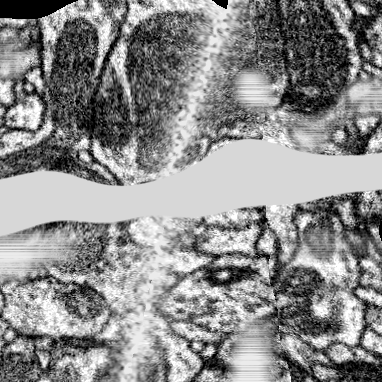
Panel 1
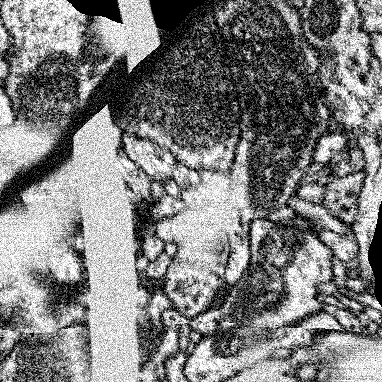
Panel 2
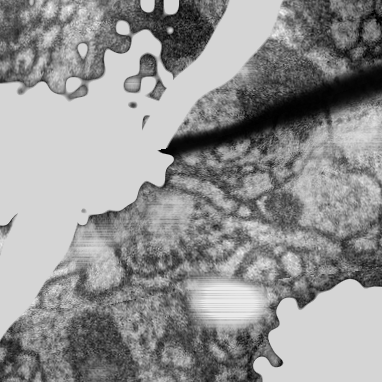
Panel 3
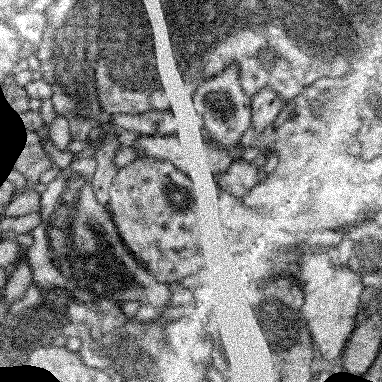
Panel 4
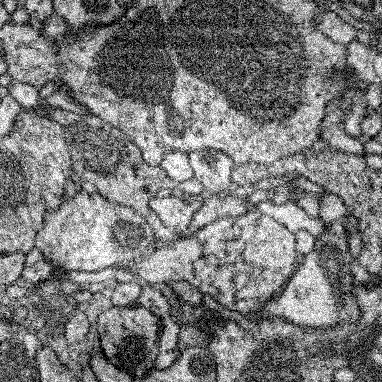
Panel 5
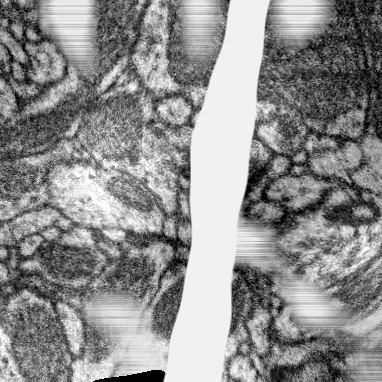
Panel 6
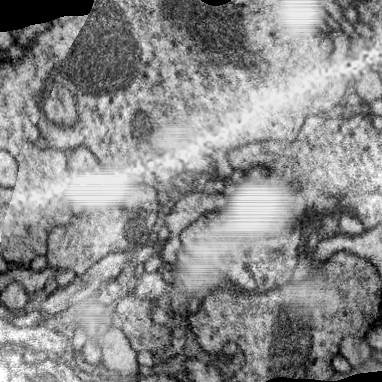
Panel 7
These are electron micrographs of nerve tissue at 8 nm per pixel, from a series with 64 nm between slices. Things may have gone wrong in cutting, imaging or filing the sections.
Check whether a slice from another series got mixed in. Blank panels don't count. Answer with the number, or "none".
none

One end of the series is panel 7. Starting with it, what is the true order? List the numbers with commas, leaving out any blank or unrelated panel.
7, 3, 5, 4, 1, 6, 2

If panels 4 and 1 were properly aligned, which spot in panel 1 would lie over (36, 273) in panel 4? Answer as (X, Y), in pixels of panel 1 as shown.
(361, 340)

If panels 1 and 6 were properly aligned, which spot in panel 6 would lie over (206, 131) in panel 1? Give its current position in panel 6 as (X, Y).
(302, 117)

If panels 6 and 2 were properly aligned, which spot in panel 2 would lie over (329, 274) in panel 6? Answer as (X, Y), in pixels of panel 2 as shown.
(198, 300)

